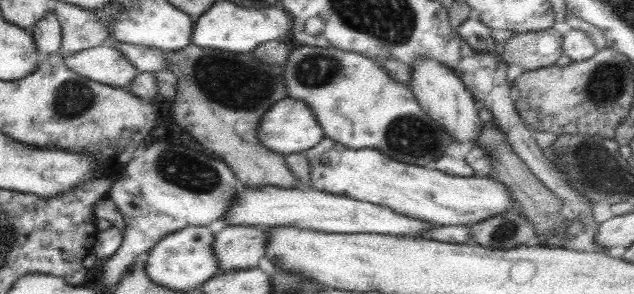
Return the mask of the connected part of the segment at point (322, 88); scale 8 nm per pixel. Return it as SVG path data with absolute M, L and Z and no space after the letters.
M298 45L292 47L282 68L288 97L307 103L325 138L332 139L341 146L354 150L373 148L399 162L432 167L436 159L445 154L445 149L454 142L449 132L443 130L420 108L409 86L394 80L385 68L368 56L333 47Z

